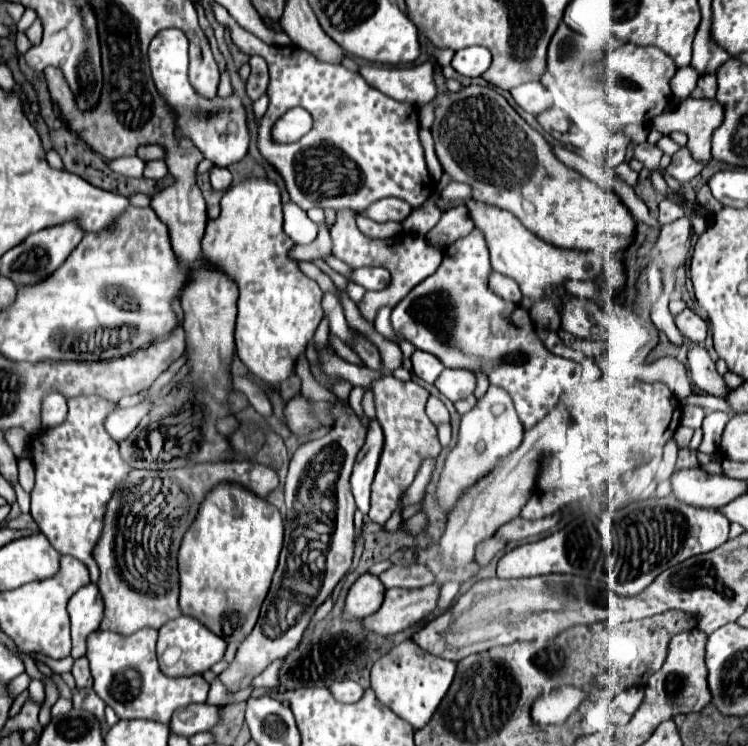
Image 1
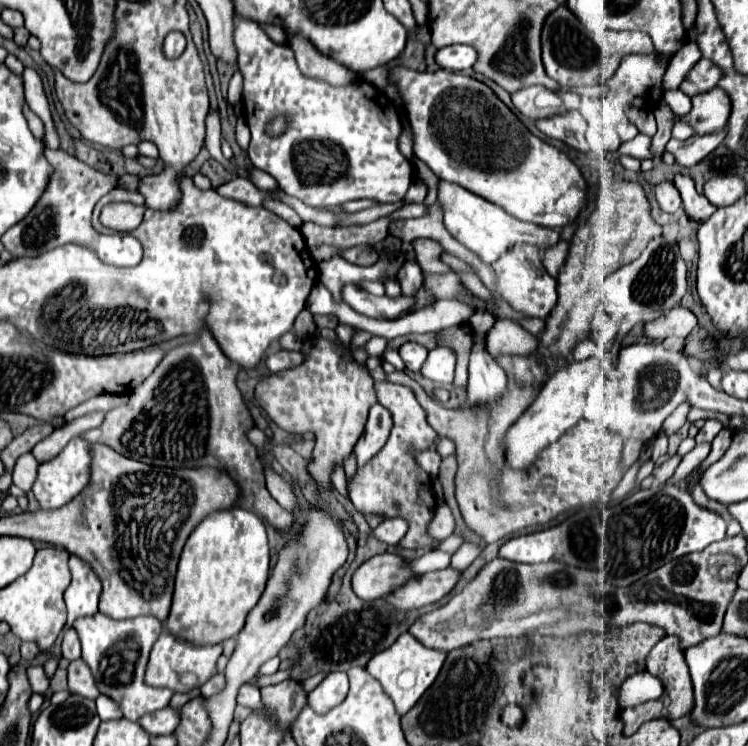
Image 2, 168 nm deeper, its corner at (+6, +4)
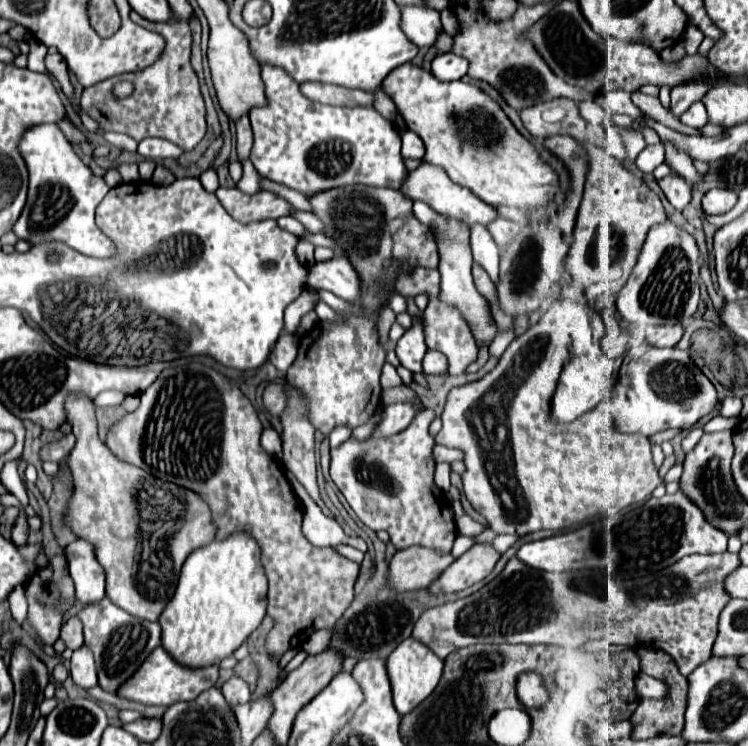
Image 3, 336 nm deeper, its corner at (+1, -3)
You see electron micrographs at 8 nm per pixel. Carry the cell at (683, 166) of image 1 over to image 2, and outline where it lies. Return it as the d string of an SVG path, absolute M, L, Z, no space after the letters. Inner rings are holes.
M725 130L715 132L715 134L703 134L703 136L695 134L689 140L671 138L667 142L665 150L675 156L677 164L681 164L681 166L693 166L699 160L703 160L709 152L713 152L723 142L723 138L725 138Z

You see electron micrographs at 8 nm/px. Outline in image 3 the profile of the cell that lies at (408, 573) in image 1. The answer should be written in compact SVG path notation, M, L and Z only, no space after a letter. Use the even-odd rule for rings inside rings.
M458 535L458 537L456 537L456 541L454 541L452 557L454 557L454 559L458 559L458 557L460 557L464 551L468 551L472 545L474 545L472 537L464 537L464 535Z

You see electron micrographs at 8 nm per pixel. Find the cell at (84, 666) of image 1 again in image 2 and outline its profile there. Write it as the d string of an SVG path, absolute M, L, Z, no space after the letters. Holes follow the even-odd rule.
M65 628L61 652L67 660L75 660L75 658L81 656L81 644L79 644L79 636L77 636L75 628Z

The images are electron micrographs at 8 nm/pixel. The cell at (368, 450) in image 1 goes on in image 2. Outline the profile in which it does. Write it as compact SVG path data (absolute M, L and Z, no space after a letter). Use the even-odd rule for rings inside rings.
M375 404L369 412L369 420L365 424L365 432L361 434L359 442L355 444L355 454L357 454L357 464L365 464L365 460L371 460L385 444L389 438L393 420L391 412L385 412L381 404Z

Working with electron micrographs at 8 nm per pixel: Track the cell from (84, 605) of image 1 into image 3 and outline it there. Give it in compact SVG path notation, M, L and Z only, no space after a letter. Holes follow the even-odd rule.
M76 539L66 549L70 577L76 585L76 599L82 605L98 603L104 599L104 569L94 557L94 549L88 541Z

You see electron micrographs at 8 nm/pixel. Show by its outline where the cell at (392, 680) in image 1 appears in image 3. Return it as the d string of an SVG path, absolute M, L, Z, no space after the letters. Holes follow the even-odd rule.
M408 637L404 639L396 651L386 659L386 671L390 673L390 685L392 685L392 695L394 695L394 707L400 715L410 713L418 703L422 703L422 699L426 699L434 687L438 685L440 677L442 677L442 669L444 669L444 661L434 655L426 645L422 645L420 641Z

